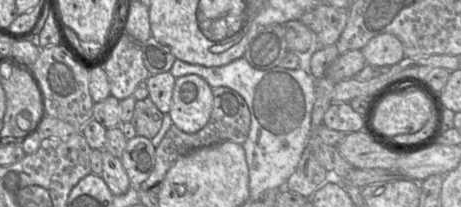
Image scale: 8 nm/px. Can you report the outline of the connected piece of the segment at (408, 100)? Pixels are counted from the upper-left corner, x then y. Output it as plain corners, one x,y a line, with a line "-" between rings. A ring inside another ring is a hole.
406,90
385,97
375,107
373,128
383,136
414,134
431,116
431,102
420,91

